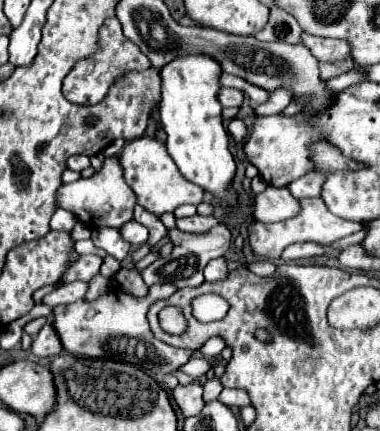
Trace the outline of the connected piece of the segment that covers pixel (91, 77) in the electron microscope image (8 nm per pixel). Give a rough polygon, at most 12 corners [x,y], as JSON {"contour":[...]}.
{"contour":[[113,17],[99,29],[99,49],[63,79],[71,103],[93,105],[149,59]]}

